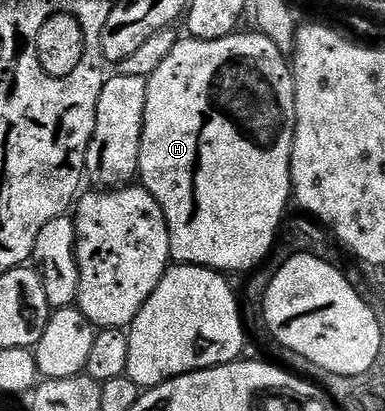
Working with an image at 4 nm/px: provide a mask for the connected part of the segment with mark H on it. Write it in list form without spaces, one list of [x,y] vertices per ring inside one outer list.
[[[237,30],[226,38],[218,38],[217,40],[193,40],[191,38],[177,39],[174,50],[170,50],[169,56],[162,61],[162,66],[158,66],[158,70],[154,70],[152,76],[147,77],[148,89],[146,90],[146,114],[144,115],[144,125],[142,126],[142,146],[140,147],[140,170],[138,180],[142,187],[148,191],[151,196],[158,202],[158,206],[162,206],[162,214],[166,218],[166,226],[170,234],[170,250],[172,251],[172,260],[177,264],[197,264],[203,268],[212,268],[221,274],[229,274],[228,272],[244,272],[247,268],[252,268],[264,255],[273,251],[274,245],[278,240],[278,233],[285,223],[286,215],[284,211],[288,208],[288,200],[293,199],[292,194],[292,147],[294,146],[294,134],[296,133],[296,87],[294,86],[294,78],[292,77],[292,66],[289,57],[282,50],[278,50],[278,46],[274,46],[274,42],[270,42],[270,38],[266,38],[264,33],[259,30],[251,30],[252,32],[244,32],[245,30]]]

